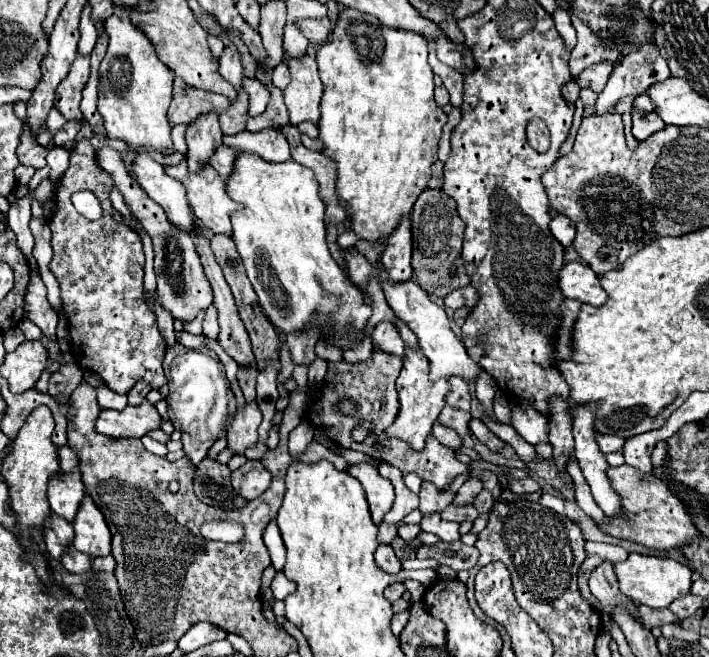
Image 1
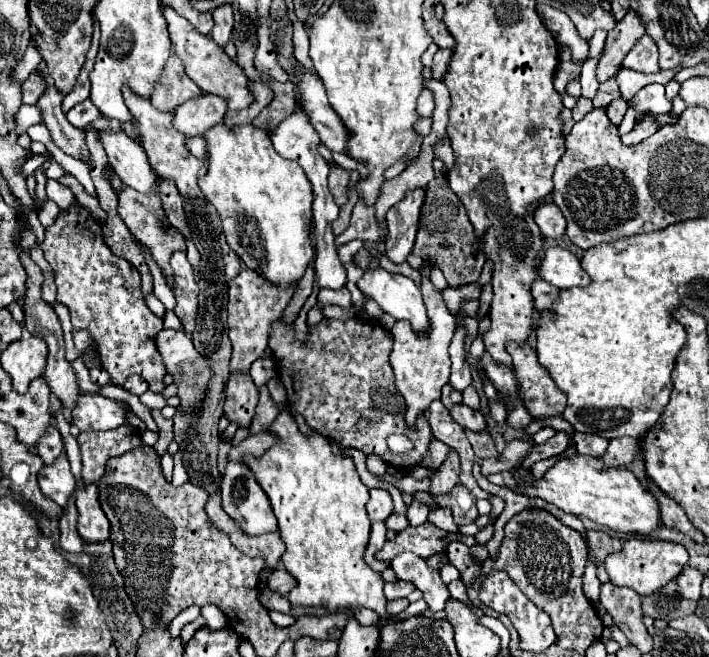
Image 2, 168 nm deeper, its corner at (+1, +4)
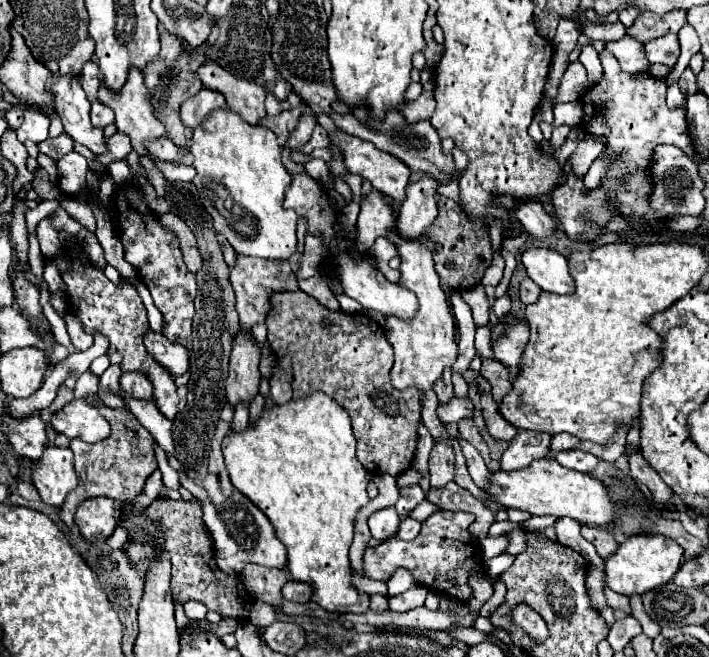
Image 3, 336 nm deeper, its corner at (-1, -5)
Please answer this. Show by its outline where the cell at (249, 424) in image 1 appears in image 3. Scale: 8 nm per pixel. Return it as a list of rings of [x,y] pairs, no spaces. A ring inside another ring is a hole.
[[[237,334],[229,360],[227,376],[227,402],[235,408],[239,402],[251,404],[259,394],[259,356],[261,350],[255,346],[255,340],[245,334]]]

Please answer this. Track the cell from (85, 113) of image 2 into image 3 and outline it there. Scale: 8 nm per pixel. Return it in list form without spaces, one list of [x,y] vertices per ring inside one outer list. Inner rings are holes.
[[[95,100],[93,104],[91,104],[91,124],[95,126],[95,128],[105,128],[107,124],[111,124],[115,120],[115,116],[113,116],[113,110],[109,108],[109,106],[101,106],[99,104],[99,100]]]

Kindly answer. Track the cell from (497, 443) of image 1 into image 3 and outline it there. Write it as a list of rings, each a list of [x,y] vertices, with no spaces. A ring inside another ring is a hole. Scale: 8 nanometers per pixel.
[[[453,398],[449,404],[439,404],[439,410],[437,410],[443,424],[451,424],[451,422],[457,424],[465,418],[471,420],[473,412],[475,412],[475,408],[473,408],[473,402],[469,398],[463,398],[463,400]]]

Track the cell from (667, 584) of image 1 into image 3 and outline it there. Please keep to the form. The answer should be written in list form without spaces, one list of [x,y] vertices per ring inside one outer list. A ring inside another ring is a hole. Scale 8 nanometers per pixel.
[[[639,534],[627,538],[617,552],[607,558],[605,562],[605,584],[623,596],[633,596],[633,594],[645,594],[651,592],[653,588],[661,588],[667,582],[673,580],[677,570],[681,568],[683,560],[683,548],[661,534]]]

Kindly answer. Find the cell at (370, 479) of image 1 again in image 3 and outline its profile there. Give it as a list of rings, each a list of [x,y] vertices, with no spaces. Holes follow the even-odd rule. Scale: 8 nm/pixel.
[[[395,506],[373,512],[369,516],[369,528],[371,528],[373,538],[377,538],[377,540],[387,540],[387,538],[395,536],[395,532],[399,528],[399,516],[397,516]]]

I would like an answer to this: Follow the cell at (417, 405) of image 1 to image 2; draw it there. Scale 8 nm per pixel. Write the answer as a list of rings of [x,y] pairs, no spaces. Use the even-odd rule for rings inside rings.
[[[425,259],[423,265],[419,267],[421,273],[421,291],[423,291],[423,301],[427,307],[427,317],[431,321],[429,331],[427,333],[417,333],[411,329],[411,325],[407,321],[397,321],[391,327],[391,333],[395,337],[393,343],[393,351],[389,355],[389,365],[395,373],[395,385],[401,391],[405,403],[407,403],[407,413],[405,419],[407,423],[415,423],[417,415],[427,411],[427,407],[431,405],[433,399],[441,397],[441,387],[445,383],[449,383],[449,346],[451,339],[453,339],[453,331],[457,327],[457,319],[453,317],[453,313],[447,309],[443,297],[441,297],[441,289],[433,287],[433,283],[429,281],[431,269],[435,267],[435,263],[431,259]]]

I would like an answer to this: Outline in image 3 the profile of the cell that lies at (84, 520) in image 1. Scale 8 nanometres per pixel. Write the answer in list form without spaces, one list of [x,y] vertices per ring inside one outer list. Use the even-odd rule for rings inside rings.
[[[91,498],[81,502],[75,514],[75,524],[79,526],[79,532],[85,540],[107,540],[117,526],[115,502],[111,498]]]

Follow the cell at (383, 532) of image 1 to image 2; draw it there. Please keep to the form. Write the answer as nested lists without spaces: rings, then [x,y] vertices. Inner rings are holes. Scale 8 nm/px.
[[[393,513],[387,521],[385,521],[385,525],[387,525],[387,529],[393,529],[393,531],[403,531],[405,527],[409,527],[409,521],[407,521],[407,517],[405,515],[397,515],[397,513]]]

